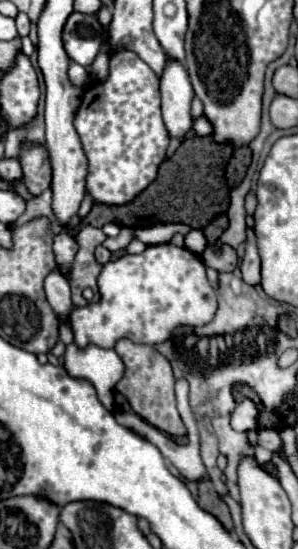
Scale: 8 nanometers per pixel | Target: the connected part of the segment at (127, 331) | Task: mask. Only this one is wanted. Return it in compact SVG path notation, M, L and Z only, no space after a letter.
M173 244L147 246L147 250L141 254L125 254L115 262L107 262L99 274L99 292L99 304L87 304L83 308L73 308L71 312L71 330L75 336L73 342L79 348L85 348L89 344L95 344L99 348L113 348L119 338L155 346L165 342L177 326L203 326L211 322L217 310L217 298L205 276L203 258L187 248L177 248Z

